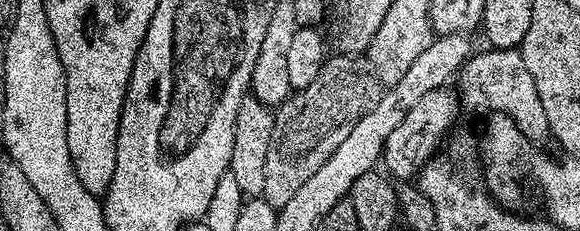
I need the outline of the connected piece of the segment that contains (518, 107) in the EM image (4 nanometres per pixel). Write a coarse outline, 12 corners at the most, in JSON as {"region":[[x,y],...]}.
{"region":[[484,48],[458,71],[465,111],[549,137],[519,49]]}

